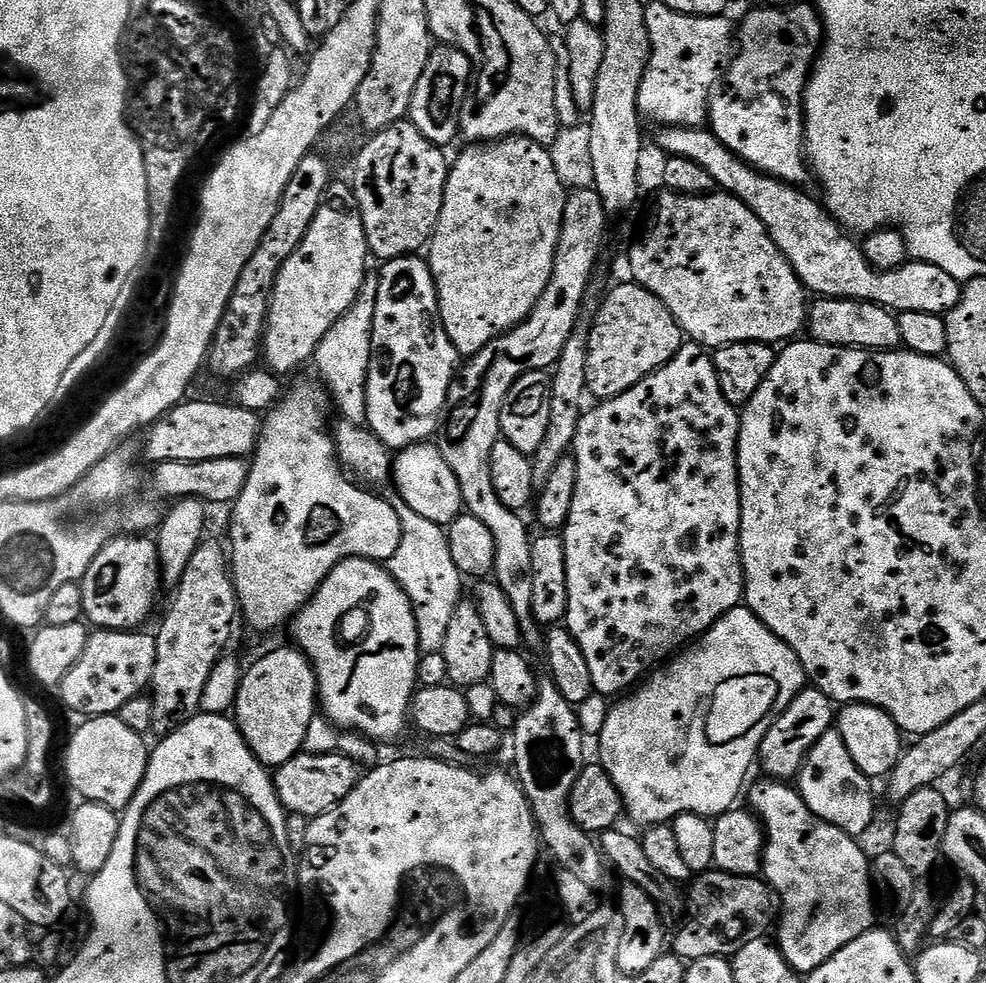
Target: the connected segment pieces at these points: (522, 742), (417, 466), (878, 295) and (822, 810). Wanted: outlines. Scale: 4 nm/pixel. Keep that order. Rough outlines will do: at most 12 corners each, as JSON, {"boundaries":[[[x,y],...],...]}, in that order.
{"boundaries":[[[550,676],[512,731],[514,771],[545,849],[594,890],[595,839],[568,800],[586,766]],[[435,443],[399,449],[399,499],[447,526],[464,499]],[[661,127],[766,226],[809,293],[944,316],[962,284],[863,247],[797,185],[750,167],[707,127]],[[828,731],[798,775],[818,818],[863,837],[873,781]]]}

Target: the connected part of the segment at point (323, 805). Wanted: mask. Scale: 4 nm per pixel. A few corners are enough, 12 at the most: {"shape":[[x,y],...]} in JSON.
{"shape":[[304,750],[274,779],[285,812],[338,807],[361,775],[336,752]]}

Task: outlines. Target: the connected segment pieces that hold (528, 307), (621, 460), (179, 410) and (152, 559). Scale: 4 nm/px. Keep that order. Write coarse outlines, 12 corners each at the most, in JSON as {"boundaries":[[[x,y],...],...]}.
{"boundaries":[[[512,134],[451,161],[426,259],[473,356],[534,310],[568,201]],[[709,349],[587,409],[566,627],[619,697],[741,607]],[[192,400],[147,429],[152,462],[248,458],[261,417]],[[147,535],[109,539],[80,584],[100,630],[136,630],[156,604]]]}

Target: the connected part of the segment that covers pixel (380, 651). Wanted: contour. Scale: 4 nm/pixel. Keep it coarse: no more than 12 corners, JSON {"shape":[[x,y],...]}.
{"shape":[[353,556],[292,617],[333,725],[396,740],[422,653],[402,586]]}

